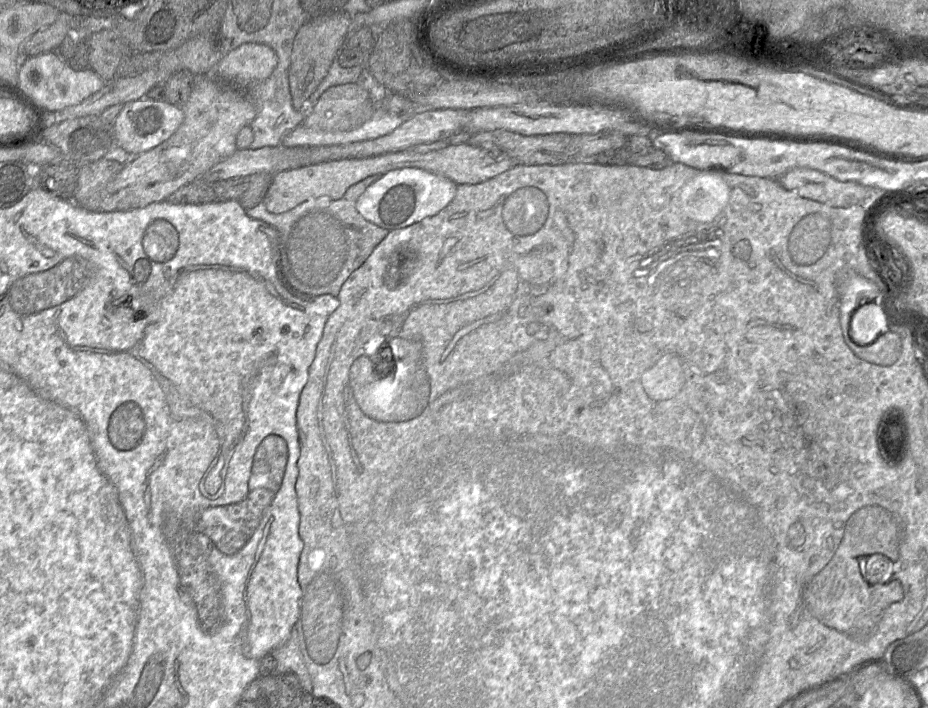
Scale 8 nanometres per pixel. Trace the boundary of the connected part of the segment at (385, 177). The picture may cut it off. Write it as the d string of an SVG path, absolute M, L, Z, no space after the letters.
M401 168L386 172L366 188L355 203L367 221L389 231L402 229L436 215L454 198L457 185L438 174L419 168Z

